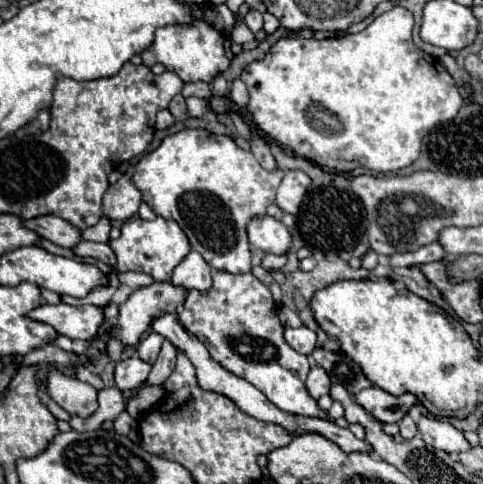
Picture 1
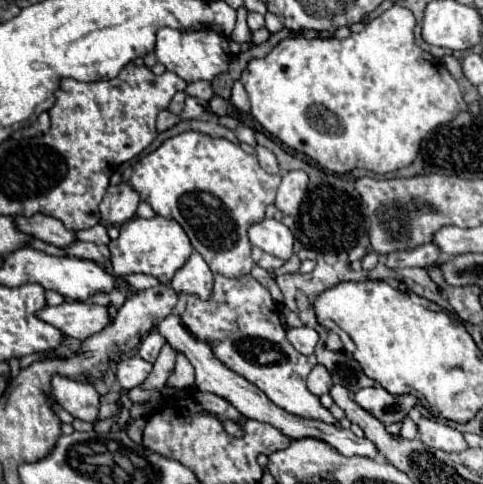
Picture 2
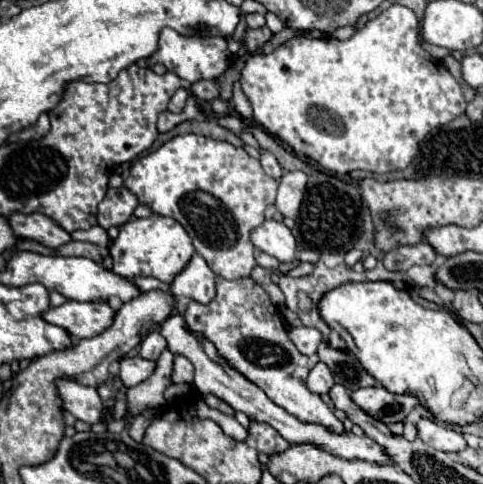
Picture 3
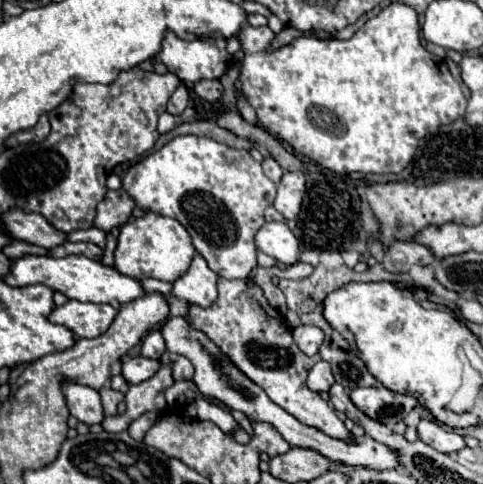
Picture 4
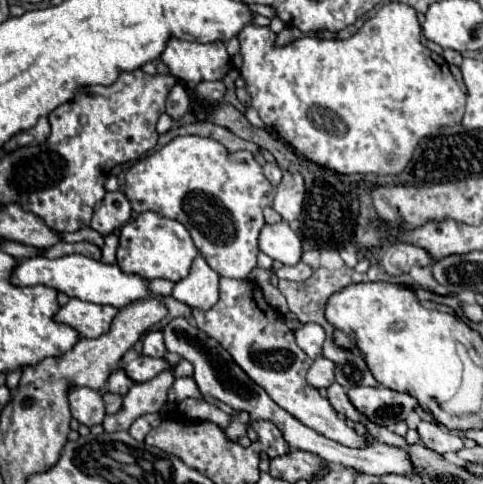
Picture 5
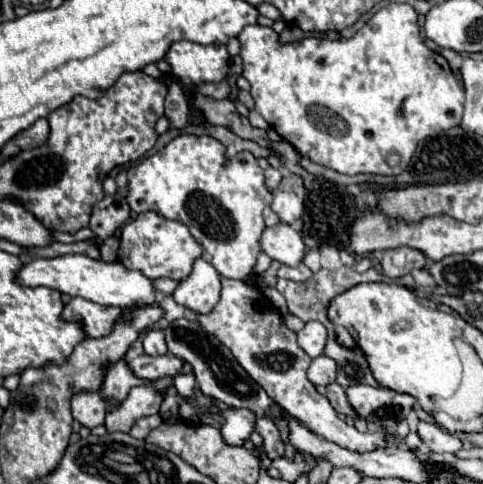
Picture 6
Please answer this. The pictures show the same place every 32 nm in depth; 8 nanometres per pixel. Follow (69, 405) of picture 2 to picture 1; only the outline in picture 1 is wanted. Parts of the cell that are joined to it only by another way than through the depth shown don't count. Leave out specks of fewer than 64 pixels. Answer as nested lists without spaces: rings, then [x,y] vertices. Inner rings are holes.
[[[56,368],[48,374],[48,394],[72,416],[90,418],[98,408],[96,390],[90,384],[64,376]]]

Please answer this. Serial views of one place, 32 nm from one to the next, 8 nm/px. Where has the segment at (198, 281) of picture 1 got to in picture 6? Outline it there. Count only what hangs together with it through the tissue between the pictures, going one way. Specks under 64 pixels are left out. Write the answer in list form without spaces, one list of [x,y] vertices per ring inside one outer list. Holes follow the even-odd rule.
[[[196,260],[192,274],[174,290],[174,300],[196,312],[208,314],[220,300],[220,274],[206,260]]]

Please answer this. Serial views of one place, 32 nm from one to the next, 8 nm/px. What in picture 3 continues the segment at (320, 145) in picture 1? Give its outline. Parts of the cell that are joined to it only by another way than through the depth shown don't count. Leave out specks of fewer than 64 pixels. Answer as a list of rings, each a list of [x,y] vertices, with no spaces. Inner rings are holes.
[[[392,4],[380,16],[368,20],[366,26],[348,40],[298,36],[276,48],[272,54],[254,54],[264,46],[264,28],[246,28],[242,44],[250,56],[242,68],[240,82],[254,108],[256,124],[290,148],[298,148],[300,140],[302,156],[340,176],[354,170],[374,174],[404,170],[412,156],[416,156],[420,140],[430,130],[448,124],[466,112],[462,110],[460,84],[452,78],[444,62],[434,60],[420,46],[418,18],[402,4]]]

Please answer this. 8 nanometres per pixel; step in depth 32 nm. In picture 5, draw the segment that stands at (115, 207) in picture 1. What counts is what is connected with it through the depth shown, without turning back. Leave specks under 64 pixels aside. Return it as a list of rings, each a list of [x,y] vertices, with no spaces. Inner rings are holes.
[[[108,192],[102,202],[94,208],[94,216],[90,222],[90,228],[100,232],[102,236],[112,234],[116,228],[124,226],[130,220],[132,208],[128,204],[128,198],[118,192]]]

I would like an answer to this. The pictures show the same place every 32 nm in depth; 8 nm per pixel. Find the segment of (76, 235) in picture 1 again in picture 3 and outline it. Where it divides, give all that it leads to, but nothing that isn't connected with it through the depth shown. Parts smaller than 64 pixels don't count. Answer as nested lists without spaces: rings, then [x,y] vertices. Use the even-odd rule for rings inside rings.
[[[14,212],[14,214],[6,216],[6,220],[16,238],[34,240],[48,248],[58,248],[58,246],[70,242],[70,234],[64,232],[54,220],[50,220],[48,216],[44,216],[40,212],[34,212],[34,214]]]

